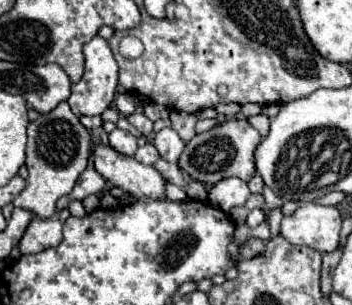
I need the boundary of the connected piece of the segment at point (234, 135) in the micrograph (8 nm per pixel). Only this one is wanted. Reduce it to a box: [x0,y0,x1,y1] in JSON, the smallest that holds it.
[179,118,259,184]

